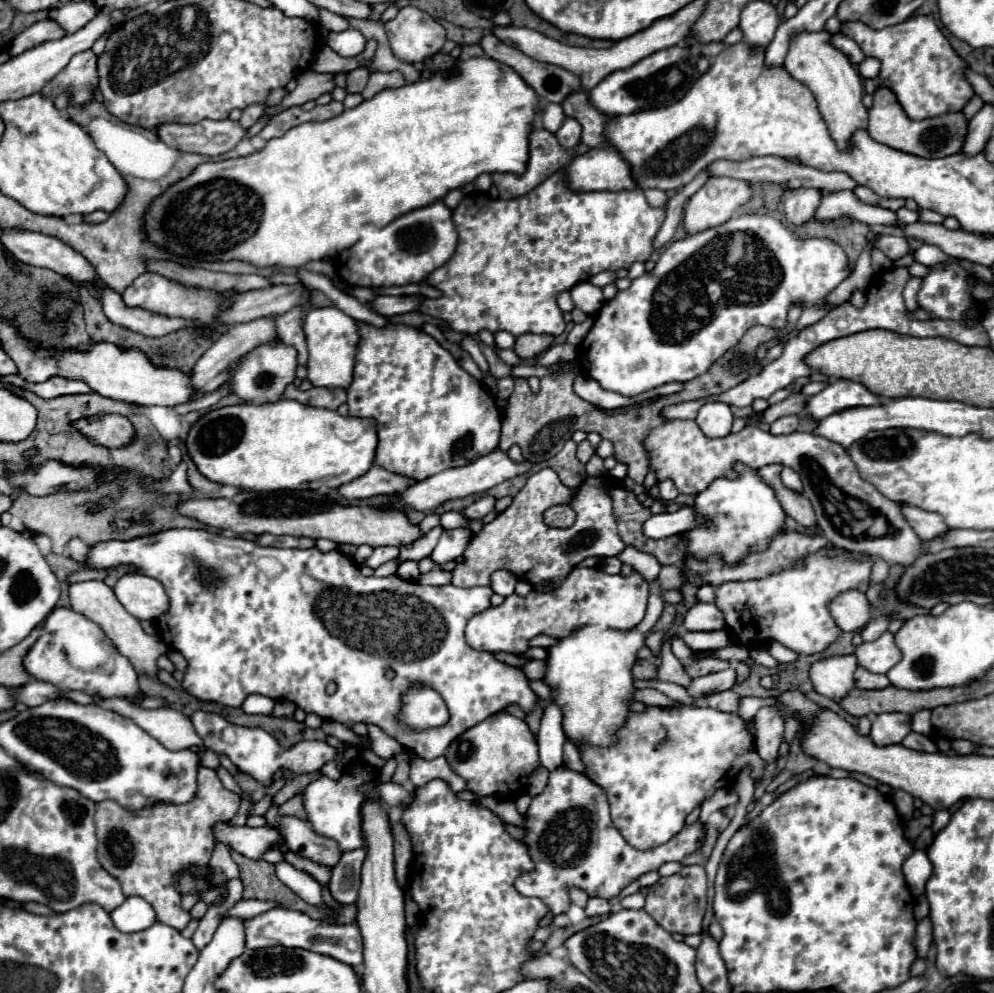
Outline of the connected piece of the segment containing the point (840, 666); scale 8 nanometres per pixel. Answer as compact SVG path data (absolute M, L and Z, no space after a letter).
M835 656L827 660L819 660L811 666L811 680L819 694L841 700L853 688L853 672L857 668L857 658L849 656Z

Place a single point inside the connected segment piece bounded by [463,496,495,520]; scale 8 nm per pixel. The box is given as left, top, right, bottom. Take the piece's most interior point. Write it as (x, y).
(478, 509)

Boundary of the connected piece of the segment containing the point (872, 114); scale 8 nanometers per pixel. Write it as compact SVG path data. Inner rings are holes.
M877 88L873 94L873 106L869 108L869 136L889 148L919 156L919 158L945 158L957 154L963 146L967 130L967 120L961 112L957 114L943 114L941 118L927 118L913 122L903 112L901 104L895 100L895 94L887 88Z

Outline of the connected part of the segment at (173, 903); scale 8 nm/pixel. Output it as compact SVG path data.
M201 766L197 782L197 798L189 804L175 806L159 802L151 808L131 812L115 802L105 800L97 804L95 814L99 864L121 882L125 896L141 896L147 900L157 914L157 922L175 930L183 930L191 920L189 912L181 910L181 894L173 886L177 870L181 870L185 862L197 862L197 866L209 864L215 848L211 824L219 820L231 820L241 804L241 796L223 788L215 770Z

